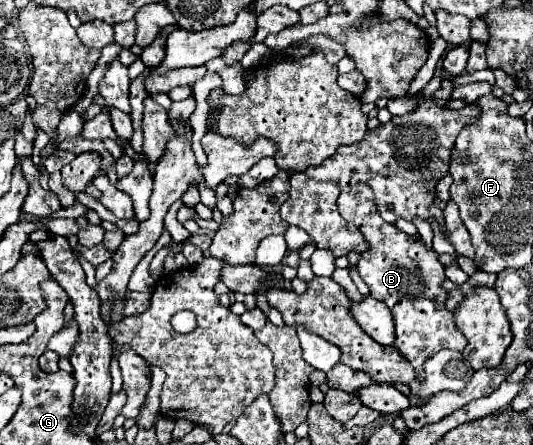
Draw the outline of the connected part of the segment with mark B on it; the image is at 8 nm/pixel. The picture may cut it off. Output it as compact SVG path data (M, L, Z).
M354 184L346 188L338 196L338 212L348 224L354 224L370 244L370 250L360 254L360 262L356 266L358 274L370 288L372 298L384 302L392 310L396 322L396 350L412 364L416 378L422 382L424 362L428 358L444 348L462 352L466 346L464 334L456 332L454 314L444 306L448 296L446 290L440 288L446 280L444 266L438 262L438 254L434 250L426 250L420 240L400 232L396 226L386 224L380 218L368 184Z

